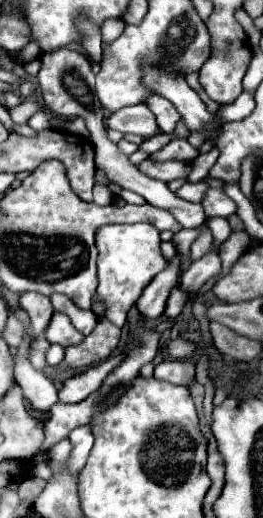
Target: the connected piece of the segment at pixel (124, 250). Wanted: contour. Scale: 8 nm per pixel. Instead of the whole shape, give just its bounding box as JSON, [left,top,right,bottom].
[95,224,167,328]

